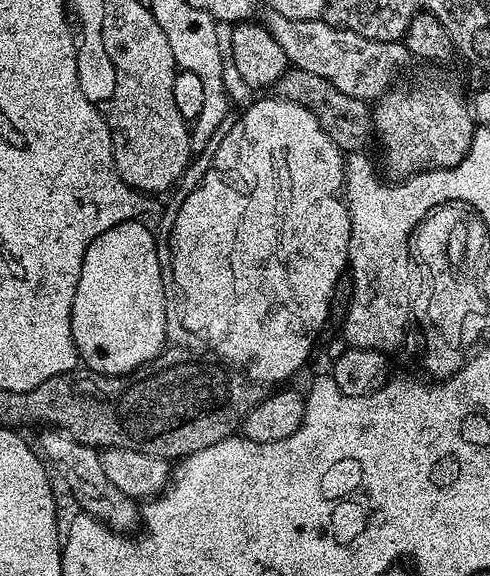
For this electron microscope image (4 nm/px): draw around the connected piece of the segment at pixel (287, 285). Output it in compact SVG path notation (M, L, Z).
M273 97L274 99L258 99L234 124L231 122L225 128L225 135L220 141L218 147L213 148L214 156L211 159L210 166L207 169L207 175L200 181L196 189L188 192L187 199L179 207L179 211L175 213L174 227L170 230L168 244L170 244L170 259L168 255L168 279L172 284L172 295L178 298L178 313L182 317L186 317L188 323L187 331L196 337L206 337L214 351L218 355L223 355L227 359L227 364L235 363L240 370L246 371L246 375L250 379L255 379L258 383L278 383L274 385L282 385L285 379L290 379L306 362L310 359L310 350L314 347L314 342L318 339L318 334L322 331L322 326L326 323L326 318L330 315L330 302L334 299L334 290L338 287L338 278L343 278L344 272L348 267L348 260L350 257L350 208L346 205L344 198L344 184L346 181L346 164L344 162L344 152L333 141L332 137L328 135L321 127L320 121L317 120L314 113L300 103L294 103L292 100L281 97Z

